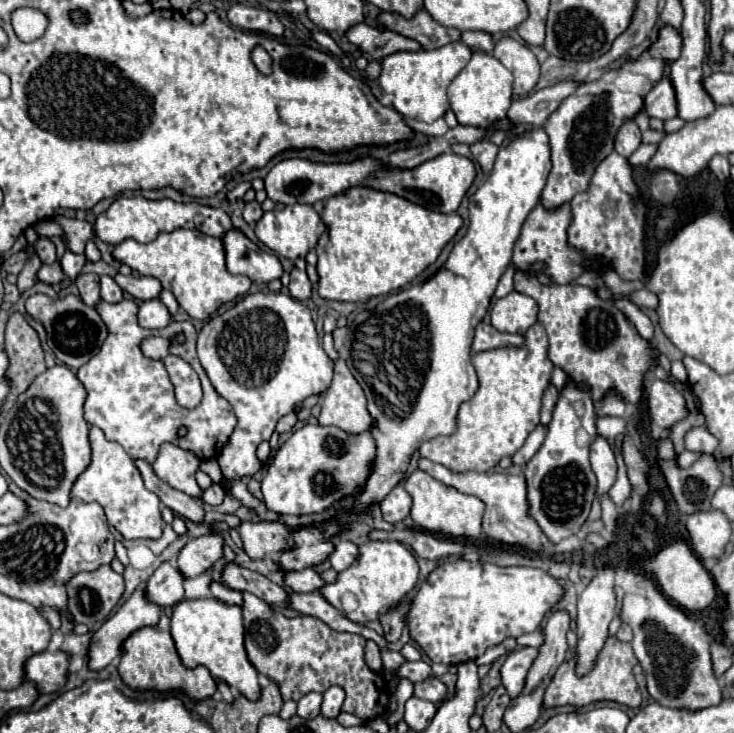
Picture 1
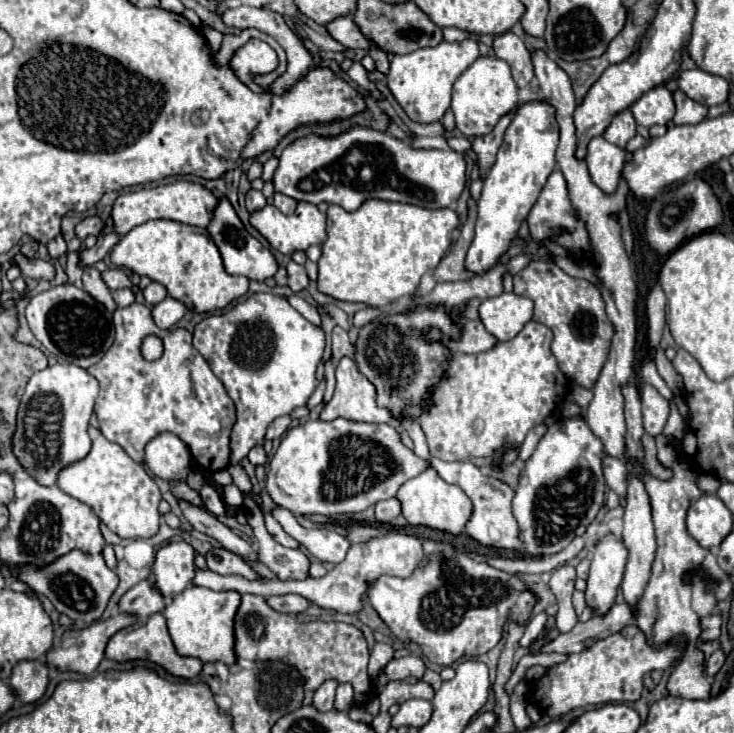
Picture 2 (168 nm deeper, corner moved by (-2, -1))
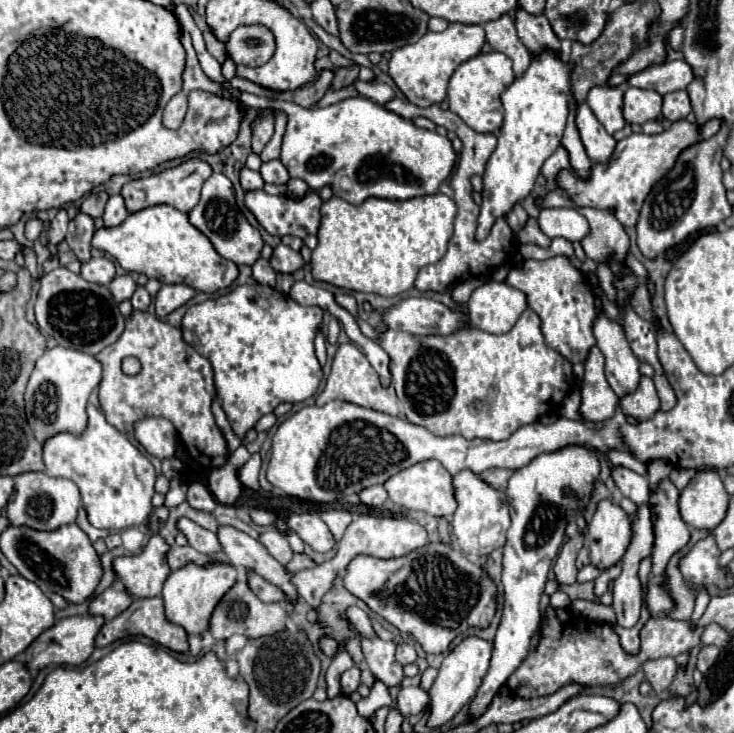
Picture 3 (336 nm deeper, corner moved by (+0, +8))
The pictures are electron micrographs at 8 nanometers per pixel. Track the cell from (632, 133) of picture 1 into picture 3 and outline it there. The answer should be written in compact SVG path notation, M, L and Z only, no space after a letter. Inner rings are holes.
M608 85L594 87L588 93L586 103L590 105L592 113L610 135L620 131L626 125L626 119L622 115L622 105L624 105L622 95L624 95L622 87L608 87Z

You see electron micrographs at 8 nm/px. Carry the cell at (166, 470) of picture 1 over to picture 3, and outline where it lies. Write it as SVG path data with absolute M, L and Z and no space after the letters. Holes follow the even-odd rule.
M146 417L134 427L136 441L154 457L170 459L176 451L176 429L168 419Z

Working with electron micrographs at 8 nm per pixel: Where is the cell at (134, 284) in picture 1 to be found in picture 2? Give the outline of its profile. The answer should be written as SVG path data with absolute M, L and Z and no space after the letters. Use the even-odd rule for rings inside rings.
M110 268L106 272L102 272L102 280L110 290L118 290L118 288L132 288L130 278L124 274L124 270L120 268Z

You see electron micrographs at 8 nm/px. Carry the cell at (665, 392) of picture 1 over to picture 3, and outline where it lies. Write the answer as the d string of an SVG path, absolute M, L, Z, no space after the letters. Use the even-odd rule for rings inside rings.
M642 377L636 393L628 395L628 397L622 397L620 405L622 405L622 411L626 415L636 417L638 421L646 421L646 419L654 417L656 411L660 409L660 397L656 393L656 387L654 387L652 379Z

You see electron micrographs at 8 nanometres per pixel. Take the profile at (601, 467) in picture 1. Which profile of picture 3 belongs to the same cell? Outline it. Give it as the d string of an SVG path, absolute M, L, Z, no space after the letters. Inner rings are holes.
M616 465L616 467L612 467L612 479L624 497L630 497L636 505L648 503L648 479L646 477L638 475L622 465Z

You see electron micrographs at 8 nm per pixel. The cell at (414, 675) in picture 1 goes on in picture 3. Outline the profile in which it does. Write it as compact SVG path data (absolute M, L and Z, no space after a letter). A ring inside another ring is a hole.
M400 643L398 649L396 649L396 661L400 665L408 665L408 663L416 663L418 655L416 655L416 649L408 643Z

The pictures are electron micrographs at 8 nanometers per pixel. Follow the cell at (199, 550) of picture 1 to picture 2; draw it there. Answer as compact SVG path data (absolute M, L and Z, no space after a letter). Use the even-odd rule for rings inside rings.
M172 540L156 552L156 560L152 564L152 584L164 600L170 600L190 586L194 572L194 548L184 540Z

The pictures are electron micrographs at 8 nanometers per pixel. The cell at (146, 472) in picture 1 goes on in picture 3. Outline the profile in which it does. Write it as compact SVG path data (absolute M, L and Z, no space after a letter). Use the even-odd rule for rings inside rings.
M230 525L218 527L218 539L224 547L224 555L230 559L230 563L236 569L252 567L266 581L278 585L290 599L296 597L296 589L288 581L286 569L268 553L268 549L260 541L252 539L250 535L242 533Z

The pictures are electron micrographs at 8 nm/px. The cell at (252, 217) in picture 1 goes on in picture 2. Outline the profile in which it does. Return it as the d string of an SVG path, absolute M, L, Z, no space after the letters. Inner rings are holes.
M248 190L248 194L246 194L246 208L248 208L248 212L254 212L254 210L260 210L260 208L264 208L266 206L266 198L264 198L264 194L260 192L260 190Z

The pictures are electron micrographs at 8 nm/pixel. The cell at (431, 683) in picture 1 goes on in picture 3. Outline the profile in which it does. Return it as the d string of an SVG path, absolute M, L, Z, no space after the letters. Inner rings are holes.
M362 637L362 649L368 661L368 667L376 677L384 681L386 687L400 687L404 679L404 671L402 671L402 665L394 659L396 643L382 641L380 637L374 637L374 639Z

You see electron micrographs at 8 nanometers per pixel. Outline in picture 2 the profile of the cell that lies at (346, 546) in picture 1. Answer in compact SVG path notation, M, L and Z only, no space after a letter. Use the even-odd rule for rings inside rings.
M276 506L272 510L272 516L280 522L280 526L292 536L296 538L302 546L308 548L308 552L318 558L320 562L330 562L330 564L338 564L342 562L342 558L346 556L350 542L334 532L334 530L326 530L326 528L304 528L290 510Z

